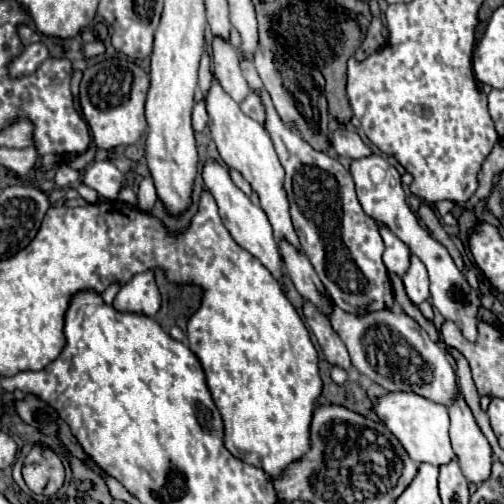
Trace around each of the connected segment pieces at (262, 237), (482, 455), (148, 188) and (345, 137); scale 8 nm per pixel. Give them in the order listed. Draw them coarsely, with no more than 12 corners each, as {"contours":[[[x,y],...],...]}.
{"contours":[[[206,160],[202,178],[232,238],[282,280],[264,210]],[[464,400],[448,408],[450,440],[472,484],[492,472],[492,448]],[[150,178],[140,182],[138,204],[150,212],[156,202],[156,190]],[[358,132],[332,134],[332,152],[346,158],[366,158],[372,150]]]}

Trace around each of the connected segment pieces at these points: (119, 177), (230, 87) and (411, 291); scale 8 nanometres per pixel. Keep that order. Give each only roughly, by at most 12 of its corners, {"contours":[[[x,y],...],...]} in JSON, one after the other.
{"contours":[[[114,162],[86,168],[82,182],[108,200],[116,200],[124,174]],[[214,38],[212,64],[222,88],[236,102],[250,86],[234,48]],[[410,254],[410,268],[402,276],[414,304],[430,298],[428,272]]]}

